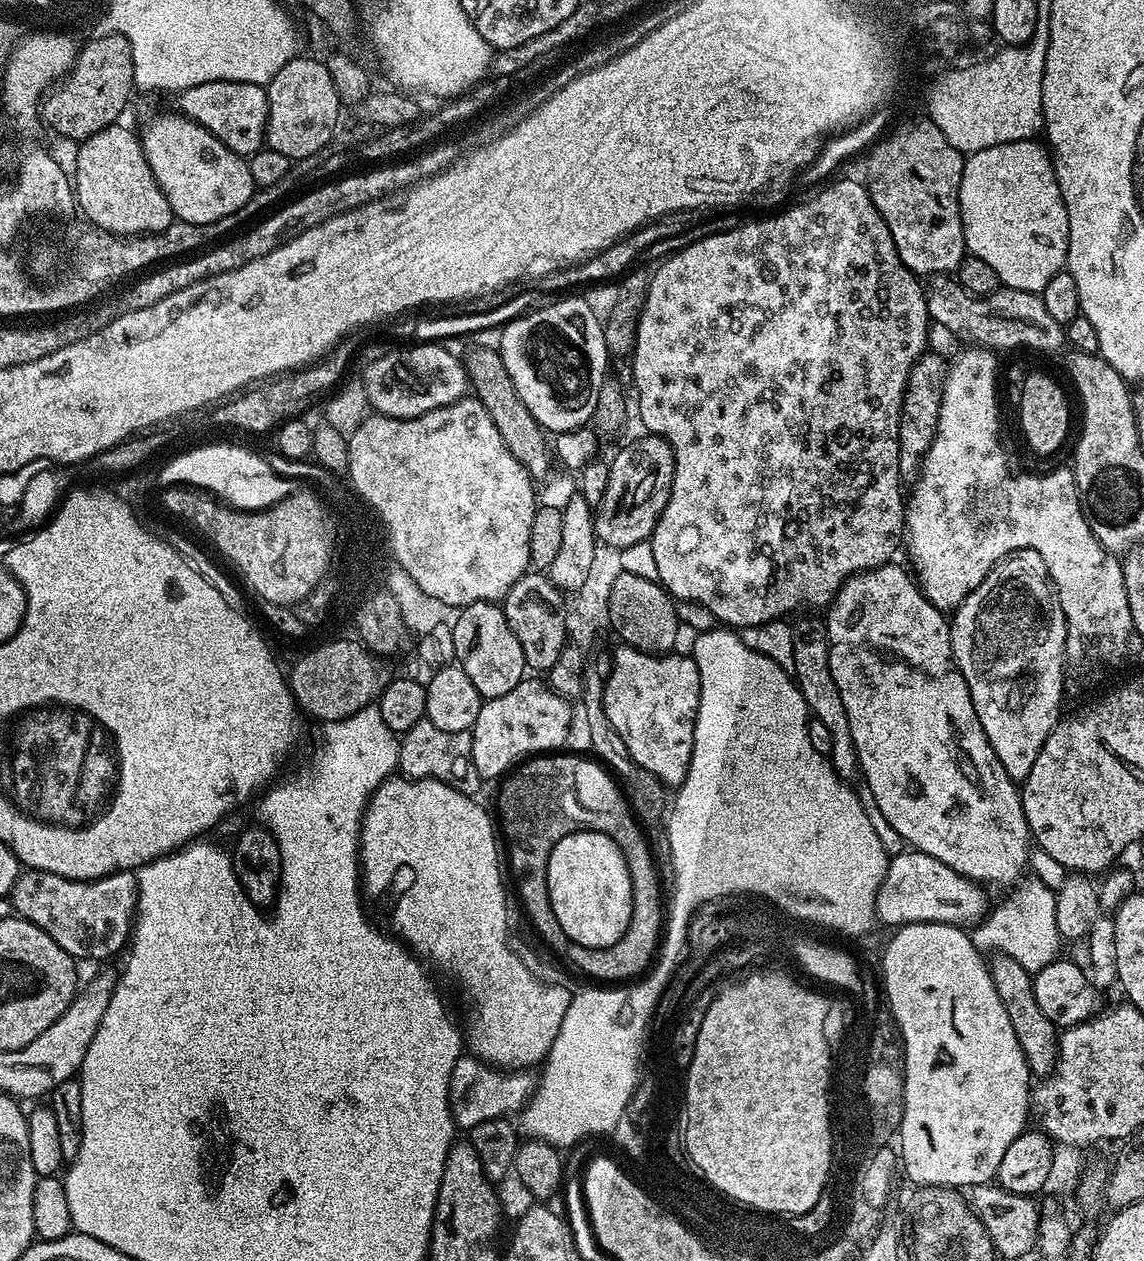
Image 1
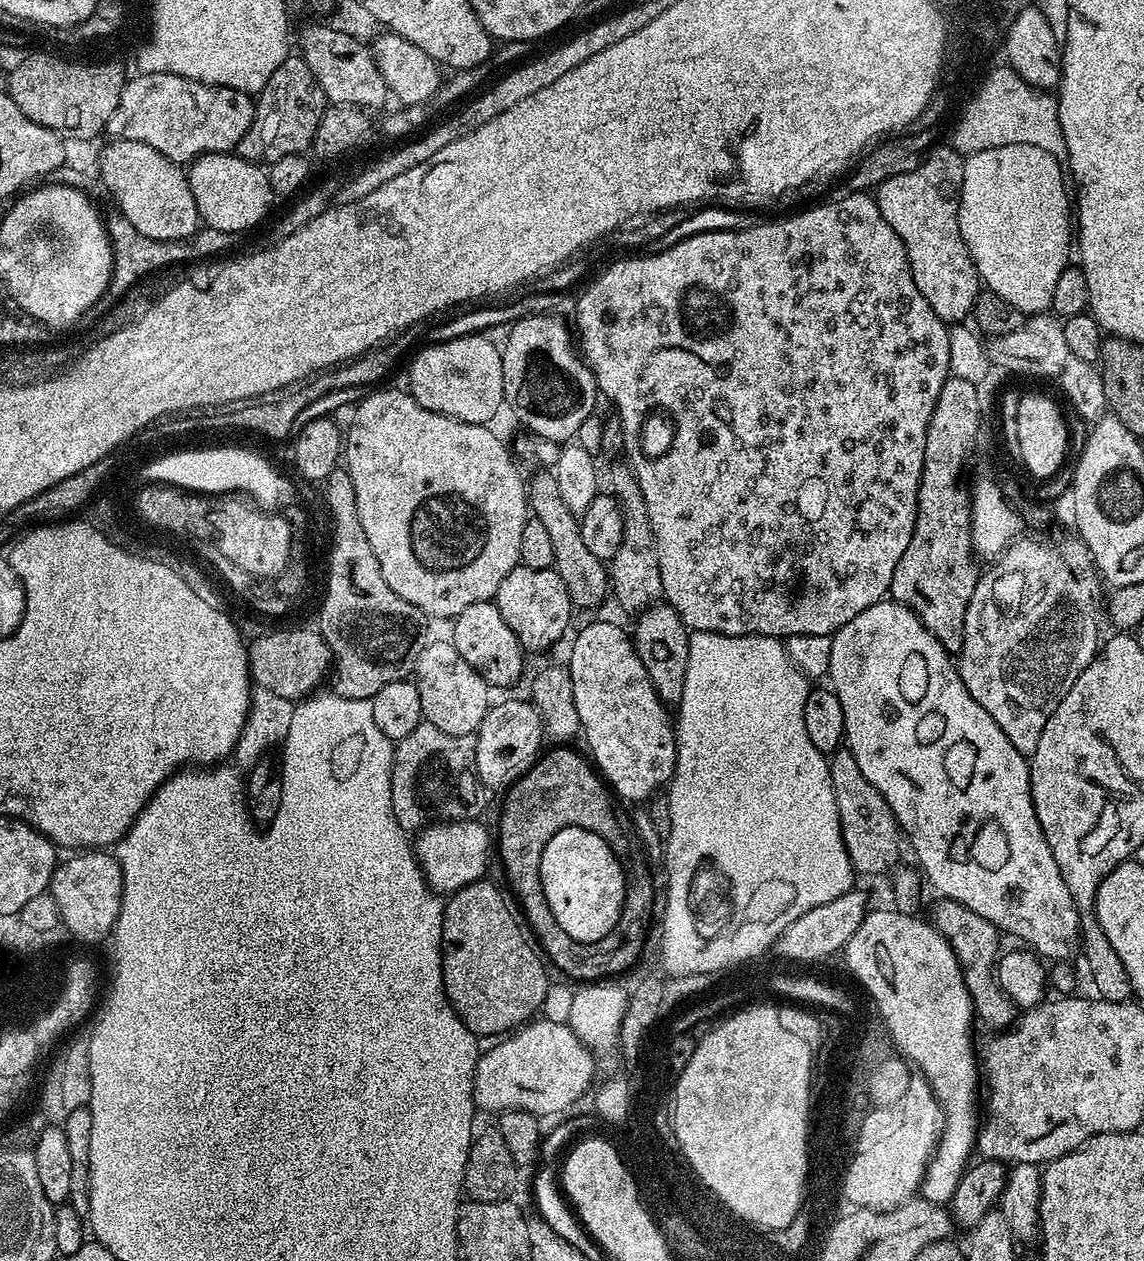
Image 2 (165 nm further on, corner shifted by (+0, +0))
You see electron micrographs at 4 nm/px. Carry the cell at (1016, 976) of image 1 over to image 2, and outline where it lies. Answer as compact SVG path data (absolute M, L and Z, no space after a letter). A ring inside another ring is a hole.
M939 897L937 901L932 908L930 922L950 942L950 946L958 958L967 992L971 994L975 1017L992 1027L993 1031L1007 1031L1018 1018L1018 1008L1001 990L1001 986L996 980L996 966L1002 952L1000 930L992 922L987 921L980 914L975 914L974 910L962 906L961 903L944 897Z

